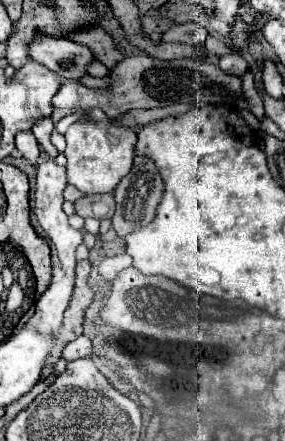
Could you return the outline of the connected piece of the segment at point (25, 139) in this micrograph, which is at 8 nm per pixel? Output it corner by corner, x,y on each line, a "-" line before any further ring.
22,130
16,134
16,148
22,152
22,156
26,156
32,164
38,160
40,156
40,148
38,142
34,138
34,134
30,130

